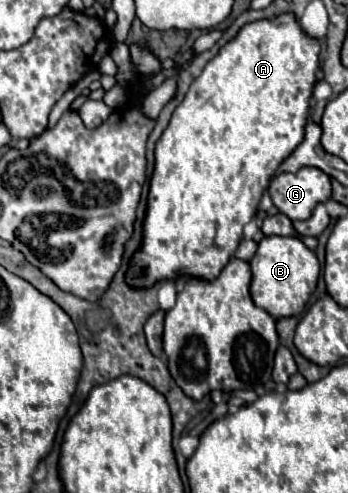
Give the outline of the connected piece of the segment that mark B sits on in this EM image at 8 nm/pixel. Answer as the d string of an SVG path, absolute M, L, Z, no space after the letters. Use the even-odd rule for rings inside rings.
M270 235L258 243L258 251L250 261L252 267L252 285L250 293L258 307L268 311L274 319L300 315L310 299L310 293L316 289L320 263L298 237L278 237Z

